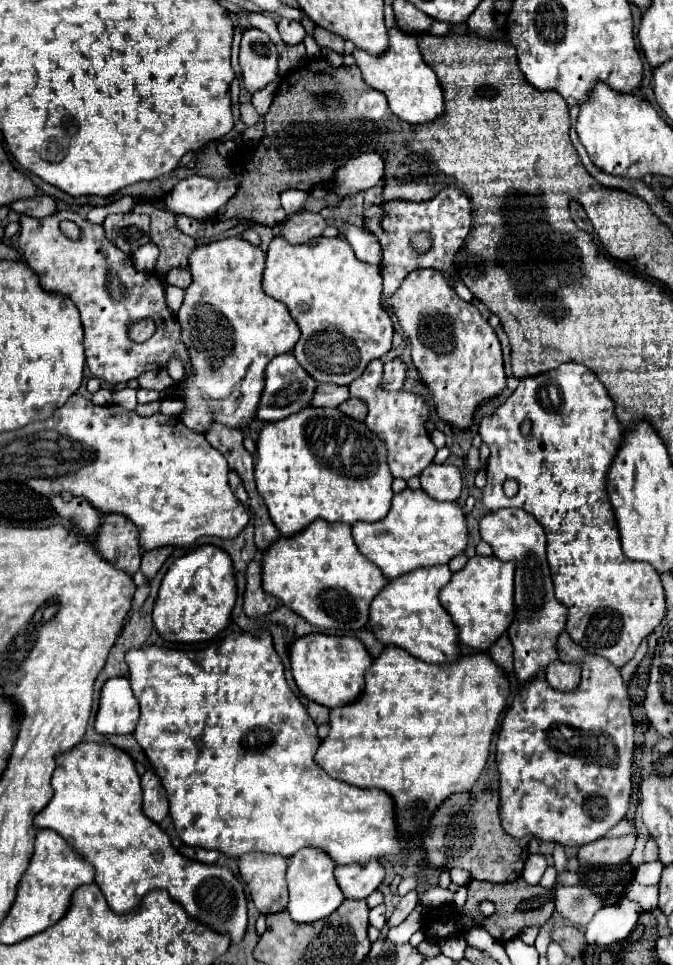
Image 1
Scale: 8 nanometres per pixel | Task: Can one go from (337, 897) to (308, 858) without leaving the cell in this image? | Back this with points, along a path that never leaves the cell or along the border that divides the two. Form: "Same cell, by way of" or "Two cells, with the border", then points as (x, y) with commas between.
Same cell, by way of (310, 885)

